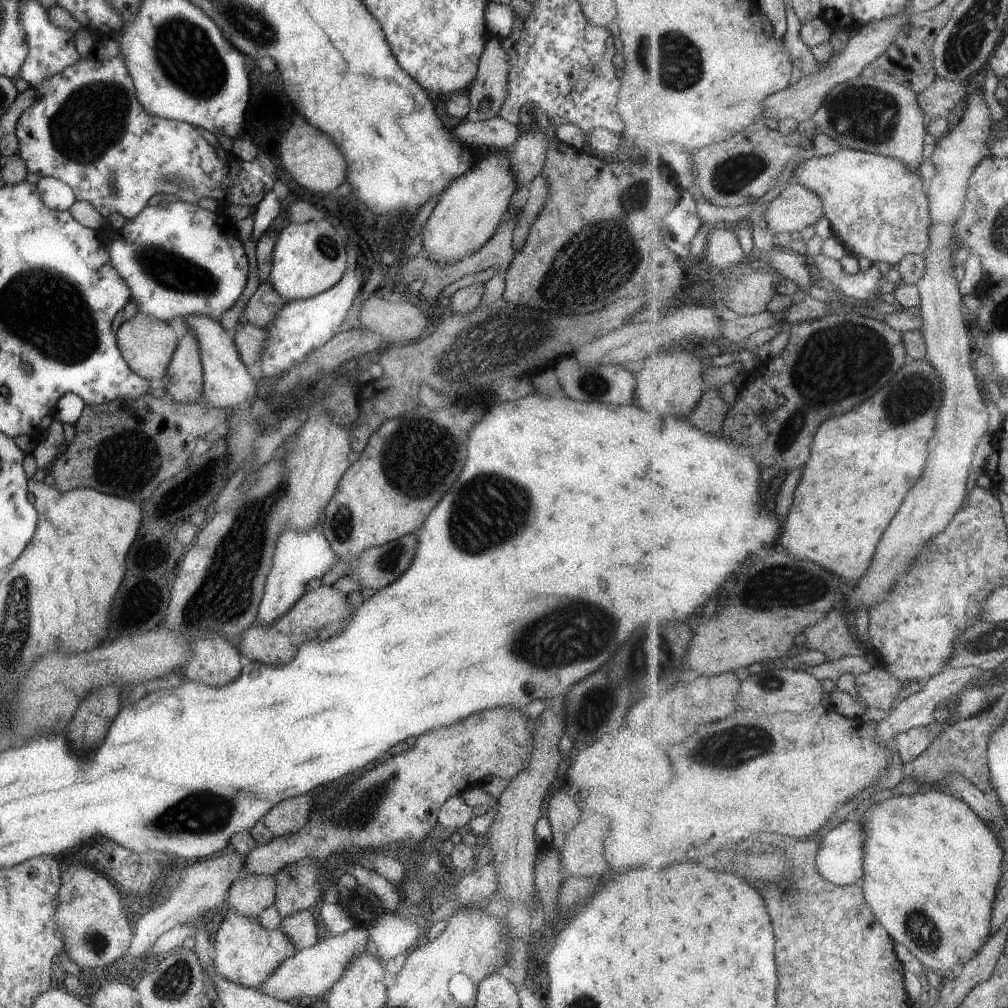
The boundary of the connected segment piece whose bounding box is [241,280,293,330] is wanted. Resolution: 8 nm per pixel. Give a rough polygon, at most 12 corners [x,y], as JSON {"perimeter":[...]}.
{"perimeter":[[268,280],[260,281],[242,310],[242,319],[267,330],[289,302]]}

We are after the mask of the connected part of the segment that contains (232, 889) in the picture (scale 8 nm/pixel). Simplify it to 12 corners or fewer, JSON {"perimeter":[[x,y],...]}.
{"perimeter":[[241,873],[225,906],[253,919],[274,903],[274,875]]}

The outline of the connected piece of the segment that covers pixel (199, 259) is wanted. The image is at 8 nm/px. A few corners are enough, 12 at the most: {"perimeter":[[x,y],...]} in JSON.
{"perimeter":[[146,206],[106,245],[137,312],[219,320],[243,292],[233,222]]}

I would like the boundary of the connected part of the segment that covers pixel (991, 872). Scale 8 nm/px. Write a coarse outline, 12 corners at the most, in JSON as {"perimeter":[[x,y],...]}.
{"perimeter":[[935,791],[867,809],[863,889],[954,977],[989,942],[1006,843]]}

